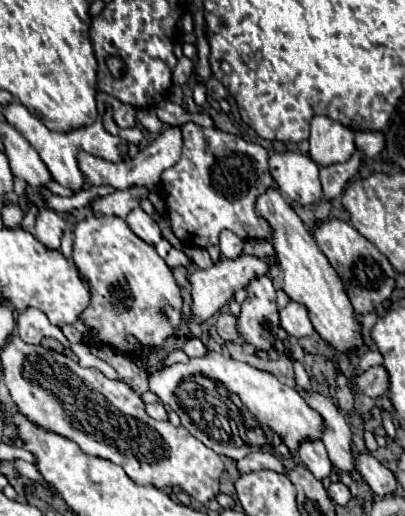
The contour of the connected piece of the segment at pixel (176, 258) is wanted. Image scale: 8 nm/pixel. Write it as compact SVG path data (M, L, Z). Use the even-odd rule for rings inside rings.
M172 249L168 255L166 255L166 265L170 267L170 269L174 269L174 267L188 267L190 265L190 259L182 253L182 251L176 251L176 249Z

